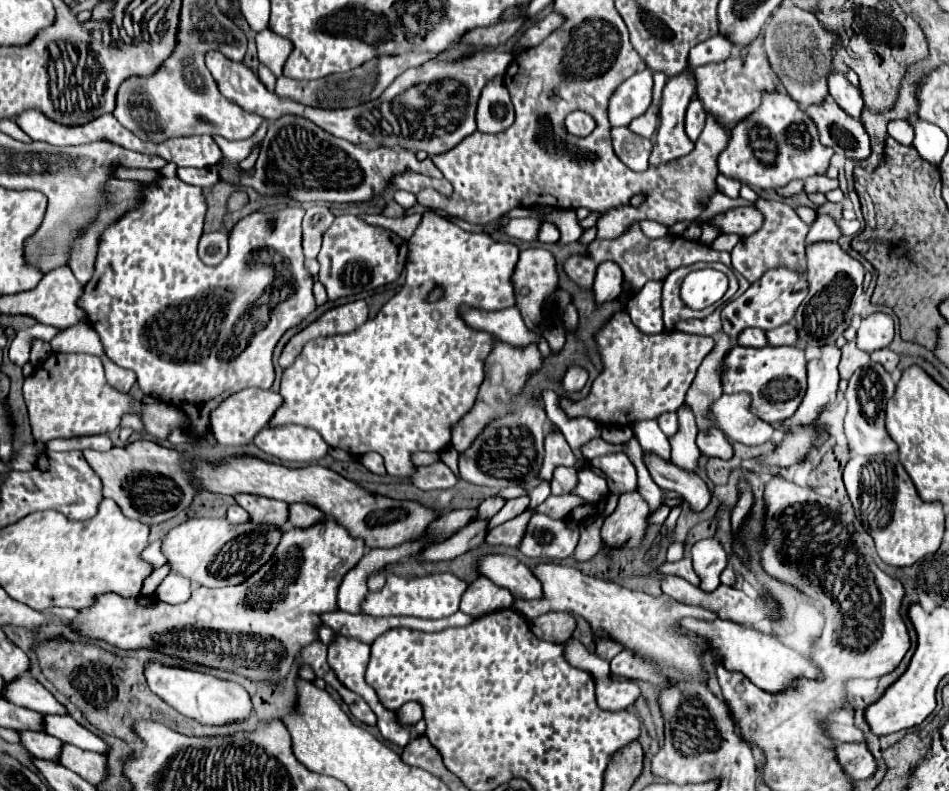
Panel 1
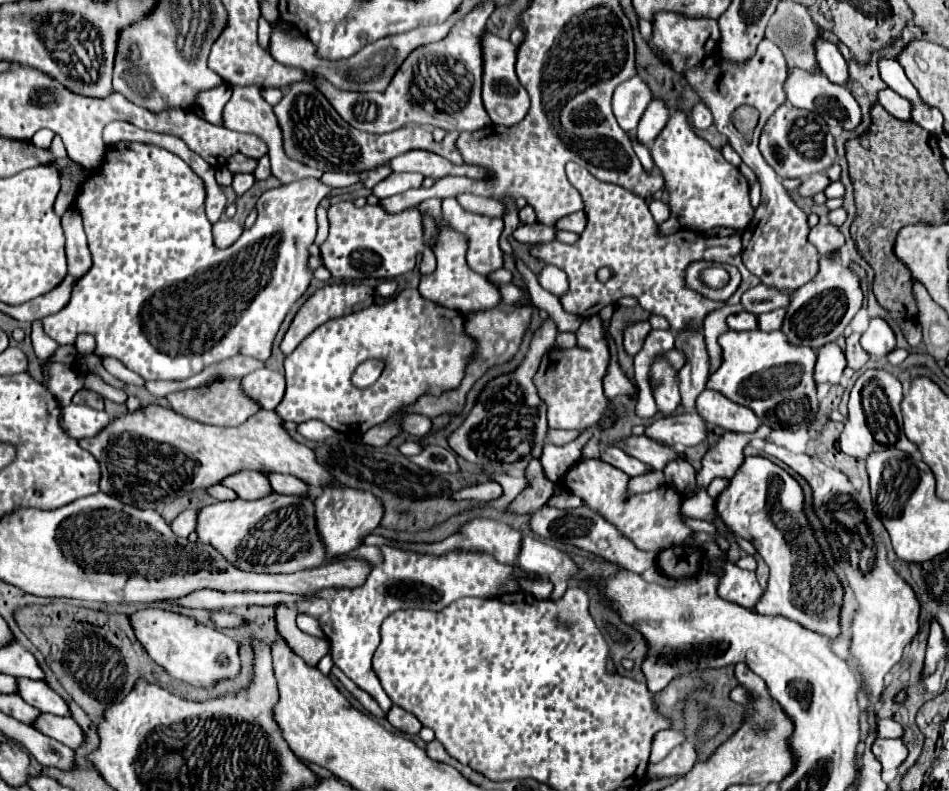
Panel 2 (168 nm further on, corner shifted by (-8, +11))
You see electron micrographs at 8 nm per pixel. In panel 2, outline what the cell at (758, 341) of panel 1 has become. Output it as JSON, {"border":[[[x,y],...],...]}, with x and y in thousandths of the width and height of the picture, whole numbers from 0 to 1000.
{"border":[[[779,394],[774,399],[768,399],[766,405],[768,415],[770,417],[777,417],[777,420],[785,420],[785,417],[798,417],[800,415],[800,407],[798,407],[798,399],[789,397],[789,394]]]}

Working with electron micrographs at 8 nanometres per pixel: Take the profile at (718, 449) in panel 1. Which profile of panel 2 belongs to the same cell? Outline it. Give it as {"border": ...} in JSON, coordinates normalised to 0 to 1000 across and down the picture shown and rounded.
{"border":[[[728,521],[728,523],[703,526],[690,531],[684,541],[680,541],[680,549],[686,551],[688,556],[724,566],[743,559],[747,546],[745,546],[745,534],[734,521]]]}

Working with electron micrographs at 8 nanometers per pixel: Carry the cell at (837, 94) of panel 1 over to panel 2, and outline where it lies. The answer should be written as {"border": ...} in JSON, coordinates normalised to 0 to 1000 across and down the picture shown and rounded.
{"border":[[[861,51],[861,78],[863,78],[863,86],[869,91],[869,96],[876,104],[886,106],[886,109],[895,104],[895,96],[893,96],[895,83],[880,56],[871,51]]]}

